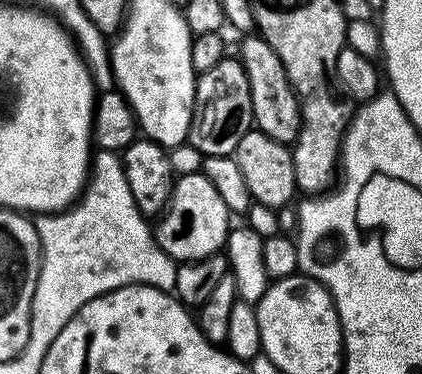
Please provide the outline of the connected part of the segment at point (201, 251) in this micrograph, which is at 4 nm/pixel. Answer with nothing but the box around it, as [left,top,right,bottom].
[156,173,231,263]

